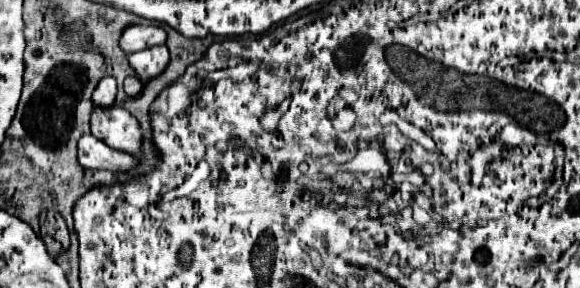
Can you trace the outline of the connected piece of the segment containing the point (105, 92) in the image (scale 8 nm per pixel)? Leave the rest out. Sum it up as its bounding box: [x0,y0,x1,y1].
[93,75,117,105]

